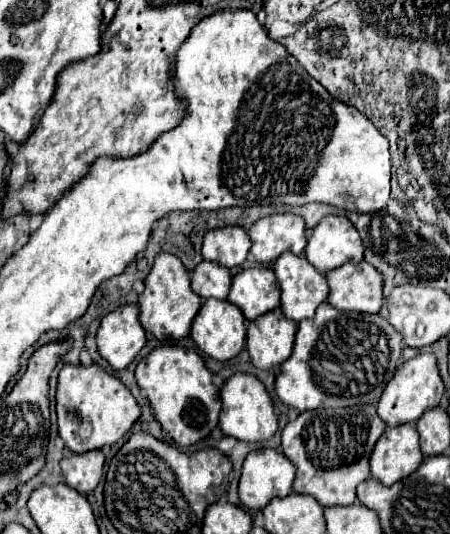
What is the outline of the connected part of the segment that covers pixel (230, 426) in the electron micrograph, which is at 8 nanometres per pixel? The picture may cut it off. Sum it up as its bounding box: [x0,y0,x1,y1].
[219,374,279,442]

